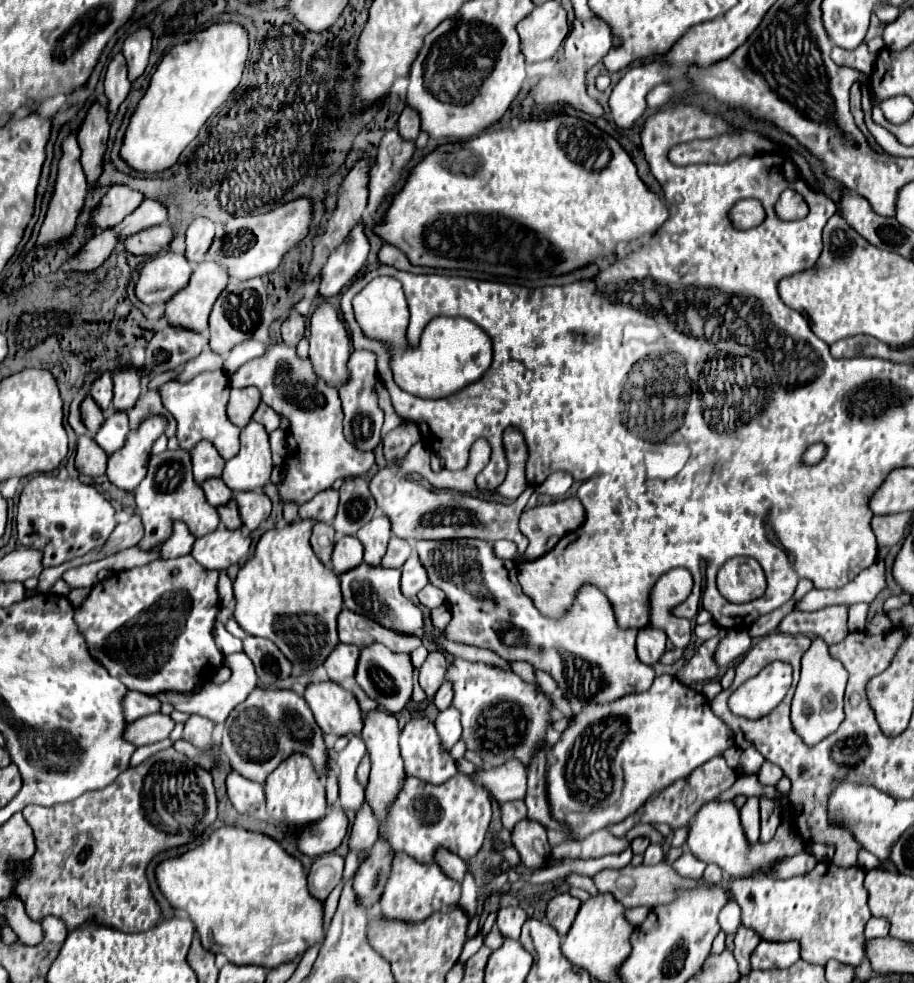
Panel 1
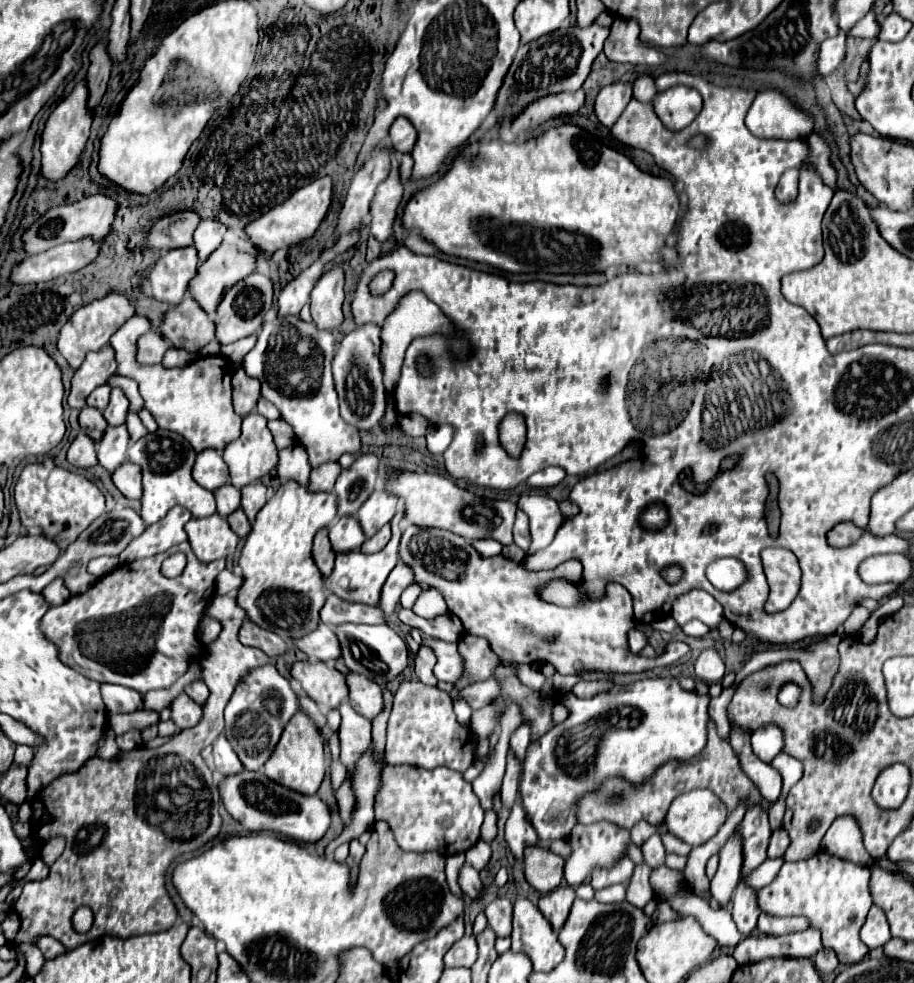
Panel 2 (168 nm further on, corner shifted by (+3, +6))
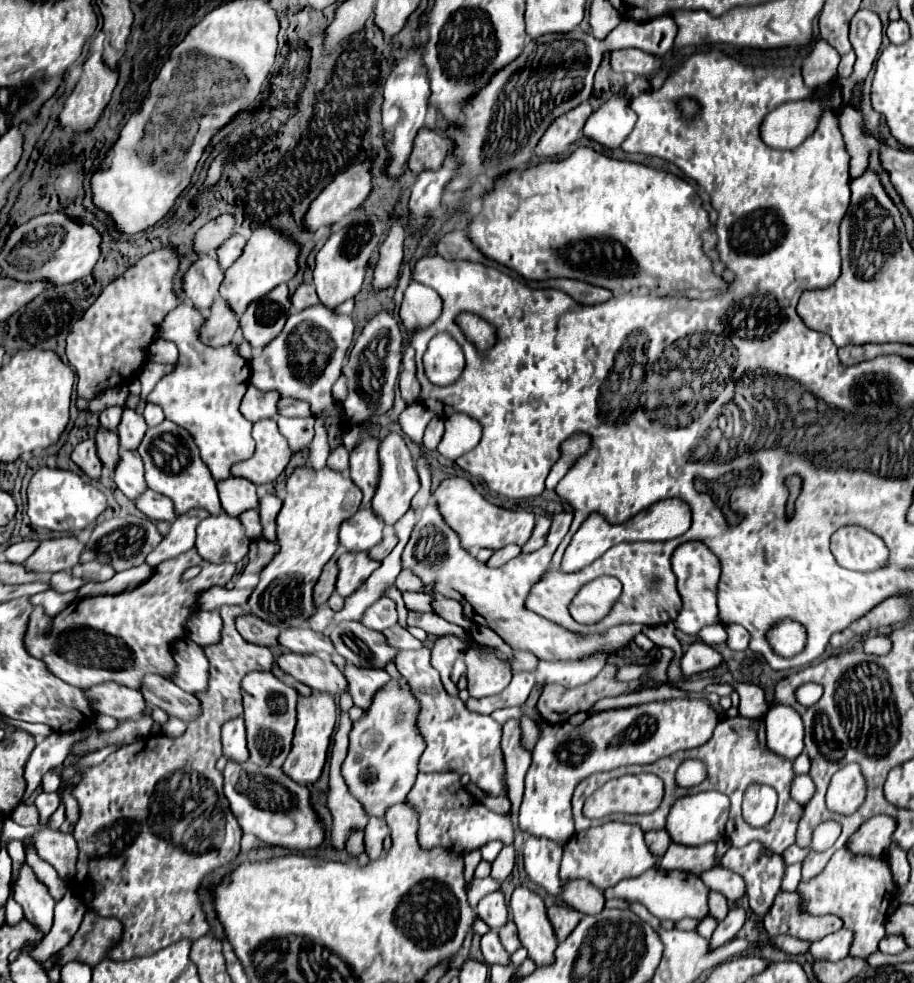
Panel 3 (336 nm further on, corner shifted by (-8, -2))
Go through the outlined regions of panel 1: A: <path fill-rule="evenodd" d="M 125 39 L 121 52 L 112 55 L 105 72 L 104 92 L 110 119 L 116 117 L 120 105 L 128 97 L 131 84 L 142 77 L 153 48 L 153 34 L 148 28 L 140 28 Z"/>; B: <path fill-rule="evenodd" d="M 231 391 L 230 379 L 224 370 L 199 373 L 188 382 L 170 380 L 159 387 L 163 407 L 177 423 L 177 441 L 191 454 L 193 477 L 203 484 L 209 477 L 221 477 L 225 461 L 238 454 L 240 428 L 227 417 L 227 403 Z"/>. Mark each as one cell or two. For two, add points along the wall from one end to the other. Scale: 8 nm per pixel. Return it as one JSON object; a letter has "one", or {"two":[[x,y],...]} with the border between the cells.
{"A":{"two":[[121,51],[125,60],[127,79],[130,84]]},"B":{"two":[[189,450],[200,440],[204,439],[212,445],[224,461]]}}

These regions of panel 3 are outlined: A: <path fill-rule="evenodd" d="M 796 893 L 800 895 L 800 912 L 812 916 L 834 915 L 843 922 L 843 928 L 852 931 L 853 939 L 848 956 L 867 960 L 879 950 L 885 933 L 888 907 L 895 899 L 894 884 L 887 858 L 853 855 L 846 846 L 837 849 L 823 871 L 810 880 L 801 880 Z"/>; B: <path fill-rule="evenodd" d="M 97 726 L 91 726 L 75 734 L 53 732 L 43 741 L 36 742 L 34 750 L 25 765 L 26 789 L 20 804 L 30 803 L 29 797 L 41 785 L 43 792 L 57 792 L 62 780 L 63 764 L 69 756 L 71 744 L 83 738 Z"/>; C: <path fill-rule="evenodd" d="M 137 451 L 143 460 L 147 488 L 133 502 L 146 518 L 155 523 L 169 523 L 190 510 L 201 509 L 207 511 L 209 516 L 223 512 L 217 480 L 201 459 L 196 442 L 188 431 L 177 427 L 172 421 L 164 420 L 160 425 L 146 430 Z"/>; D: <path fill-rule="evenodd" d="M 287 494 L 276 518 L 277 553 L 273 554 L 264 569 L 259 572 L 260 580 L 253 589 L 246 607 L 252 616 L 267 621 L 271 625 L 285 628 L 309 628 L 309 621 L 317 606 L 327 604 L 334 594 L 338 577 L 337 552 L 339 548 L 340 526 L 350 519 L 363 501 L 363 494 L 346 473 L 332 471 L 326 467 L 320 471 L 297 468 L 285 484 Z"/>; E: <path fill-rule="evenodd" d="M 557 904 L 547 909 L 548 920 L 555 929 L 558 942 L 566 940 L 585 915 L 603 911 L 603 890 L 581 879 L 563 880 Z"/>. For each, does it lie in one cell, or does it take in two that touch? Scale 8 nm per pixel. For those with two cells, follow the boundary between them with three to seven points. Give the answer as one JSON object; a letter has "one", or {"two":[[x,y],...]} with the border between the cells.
{"A":"one","B":{"two":[[62,766],[50,768],[41,777],[41,784]]},"C":{"two":[[147,488],[163,494],[172,503],[172,510],[176,515]]},"D":{"two":[[335,555],[323,565],[317,580],[313,584],[312,596],[317,605]]},"E":{"two":[[559,902],[575,907],[585,914]]}}

